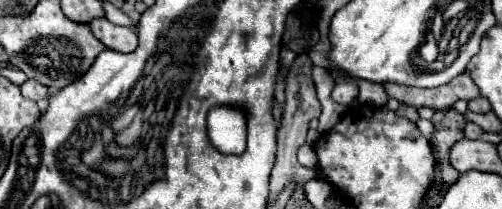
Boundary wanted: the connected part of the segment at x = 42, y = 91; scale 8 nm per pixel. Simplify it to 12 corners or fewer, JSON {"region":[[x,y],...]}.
{"region":[[28,79],[22,95],[30,101],[40,101],[48,95],[48,87]]}

